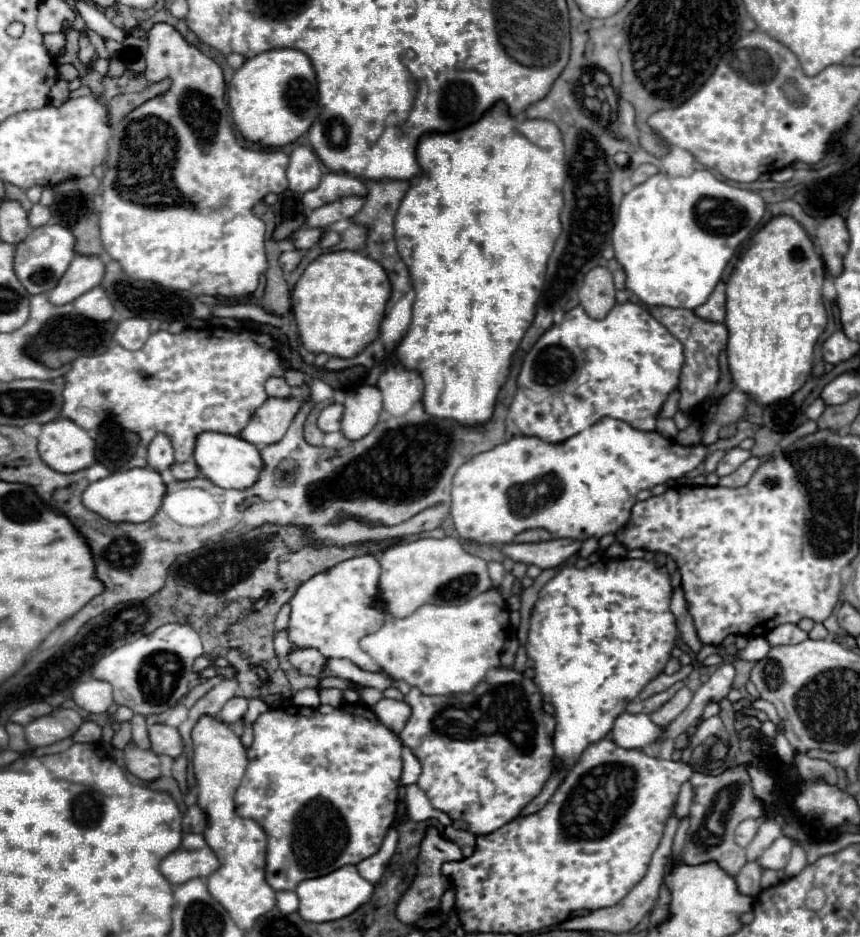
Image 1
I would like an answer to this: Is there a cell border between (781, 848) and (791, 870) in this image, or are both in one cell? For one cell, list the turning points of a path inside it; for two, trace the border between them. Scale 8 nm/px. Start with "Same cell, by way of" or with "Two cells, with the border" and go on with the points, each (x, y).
Two cells, with the border (783, 873), (784, 869), (786, 868), (786, 865), (788, 864), (788, 861), (790, 860), (792, 847), (795, 843)

